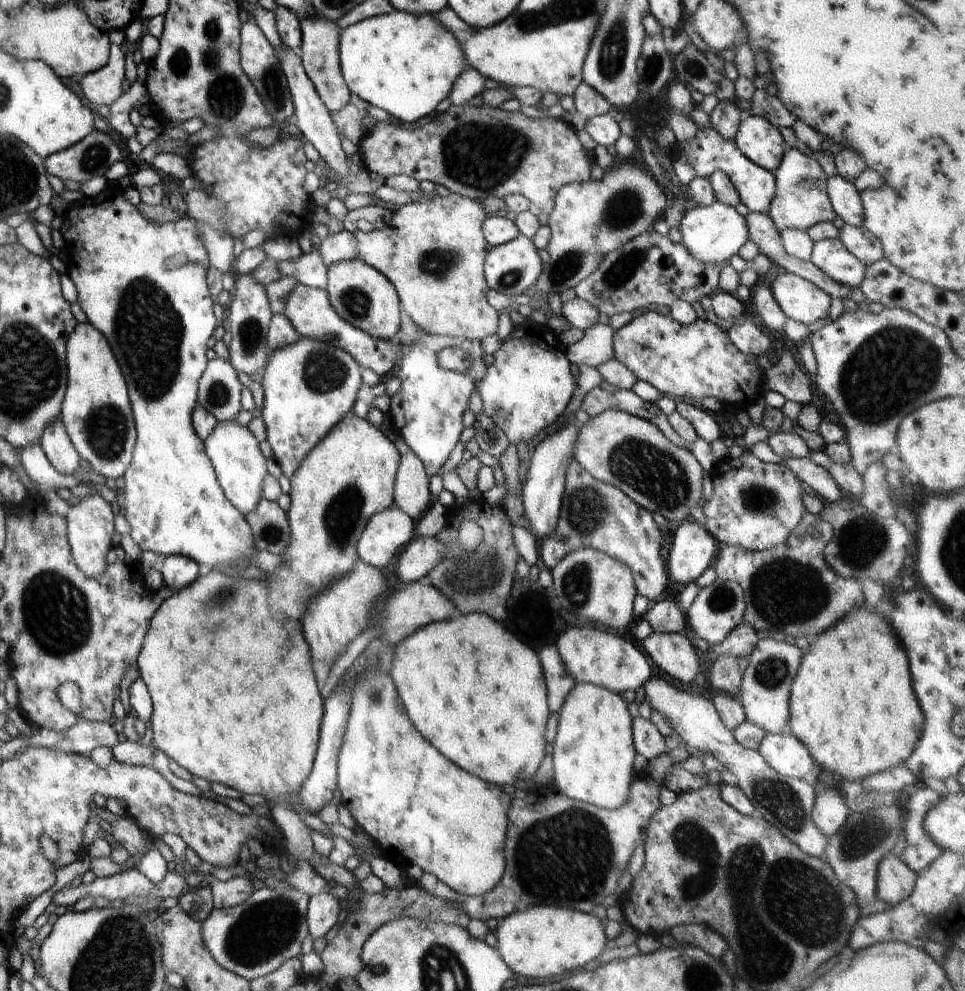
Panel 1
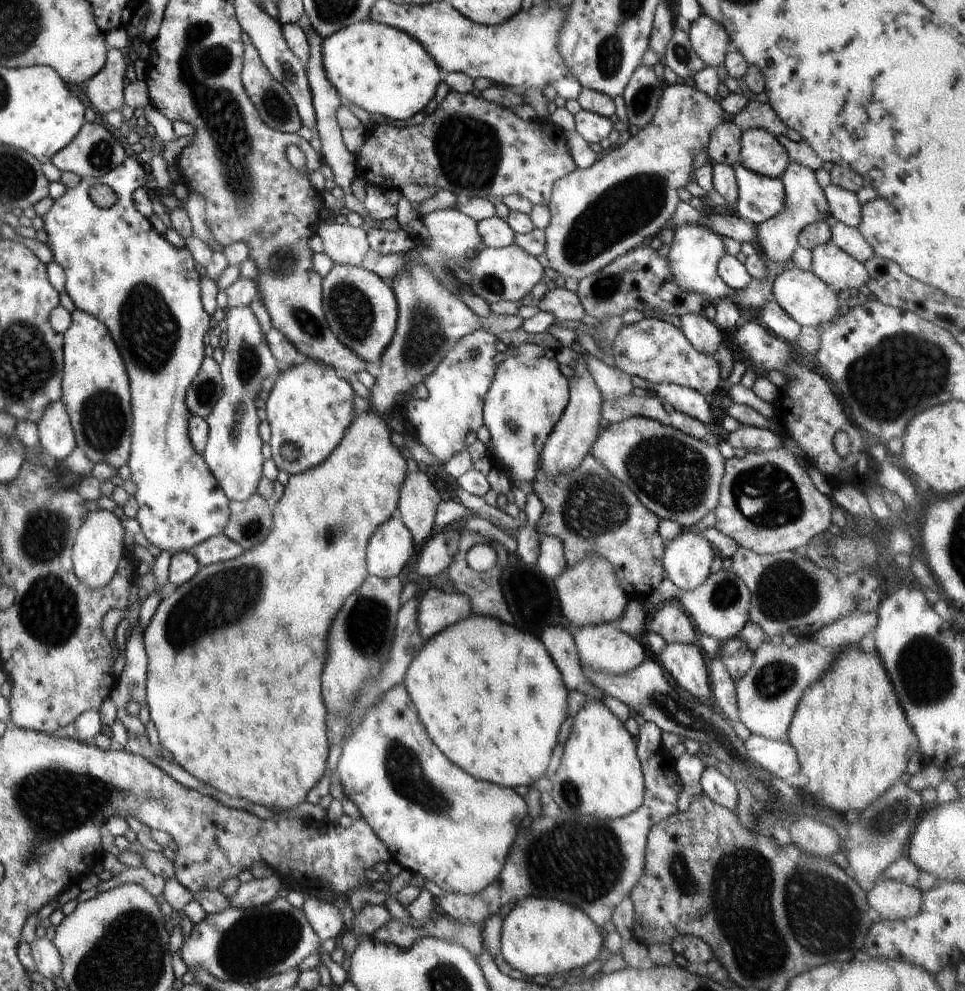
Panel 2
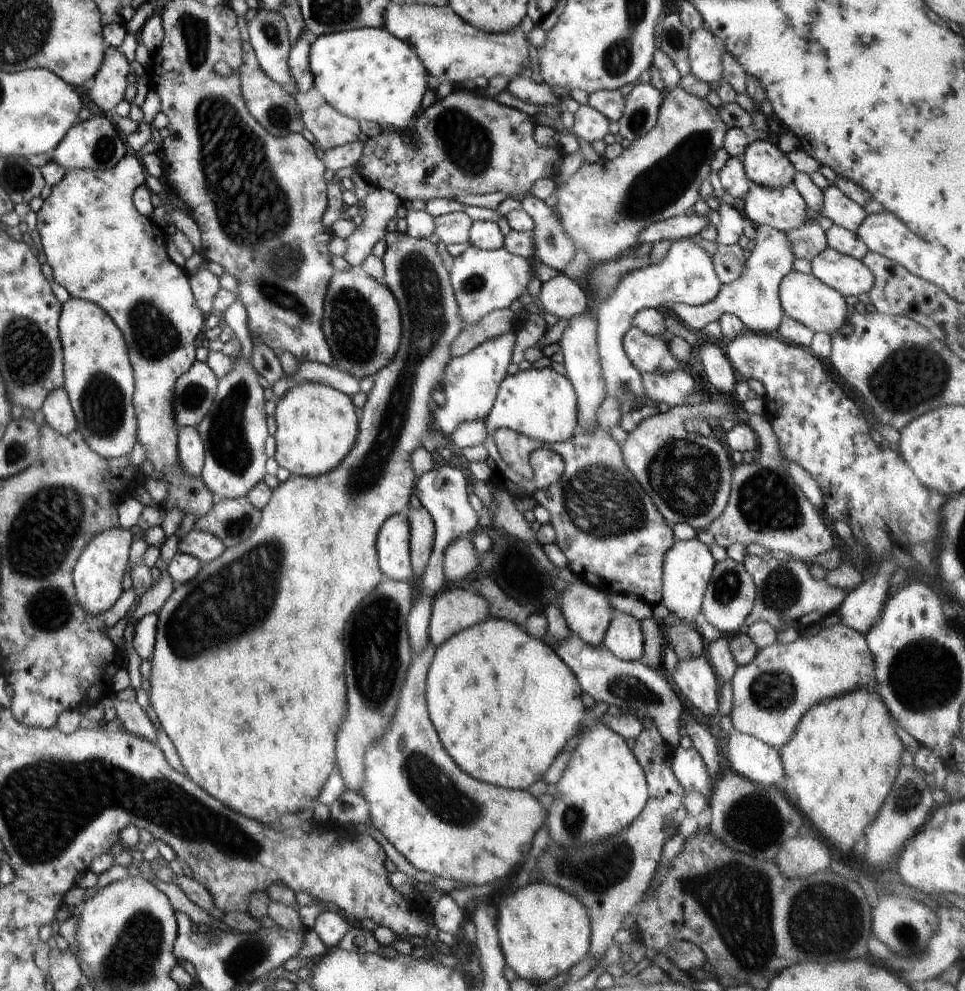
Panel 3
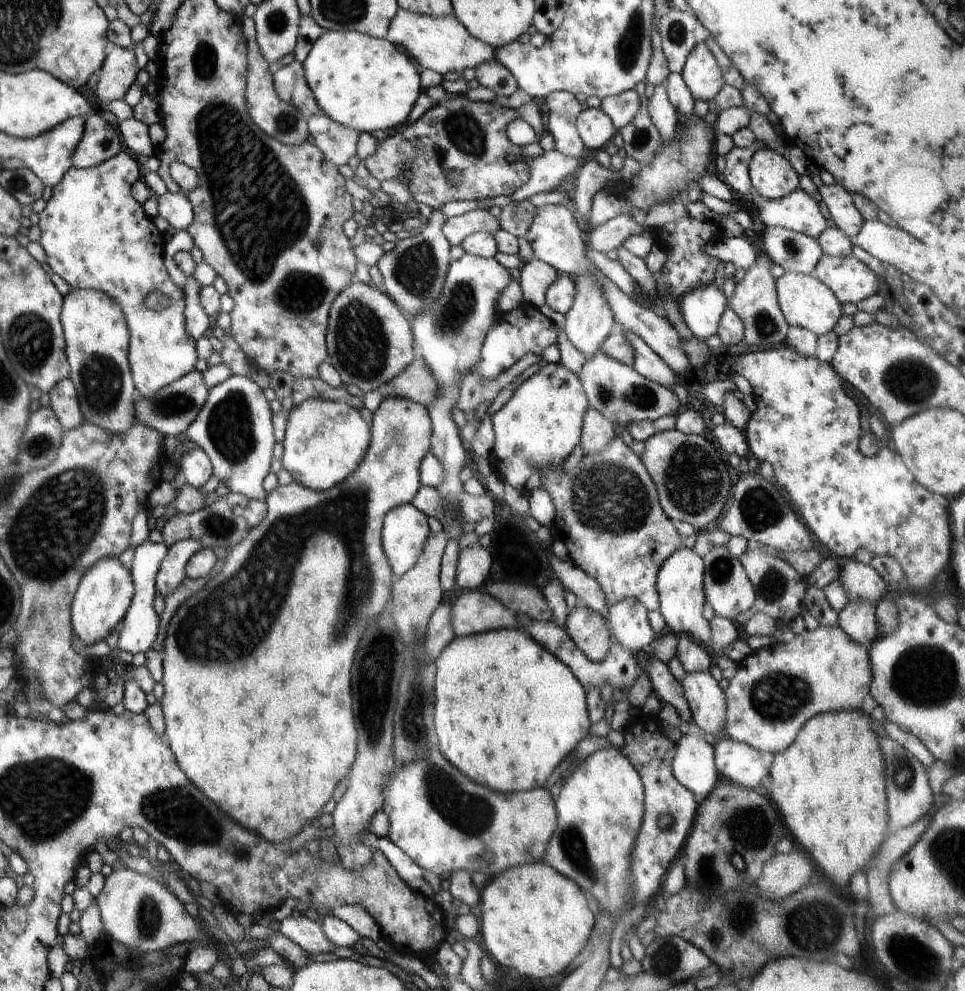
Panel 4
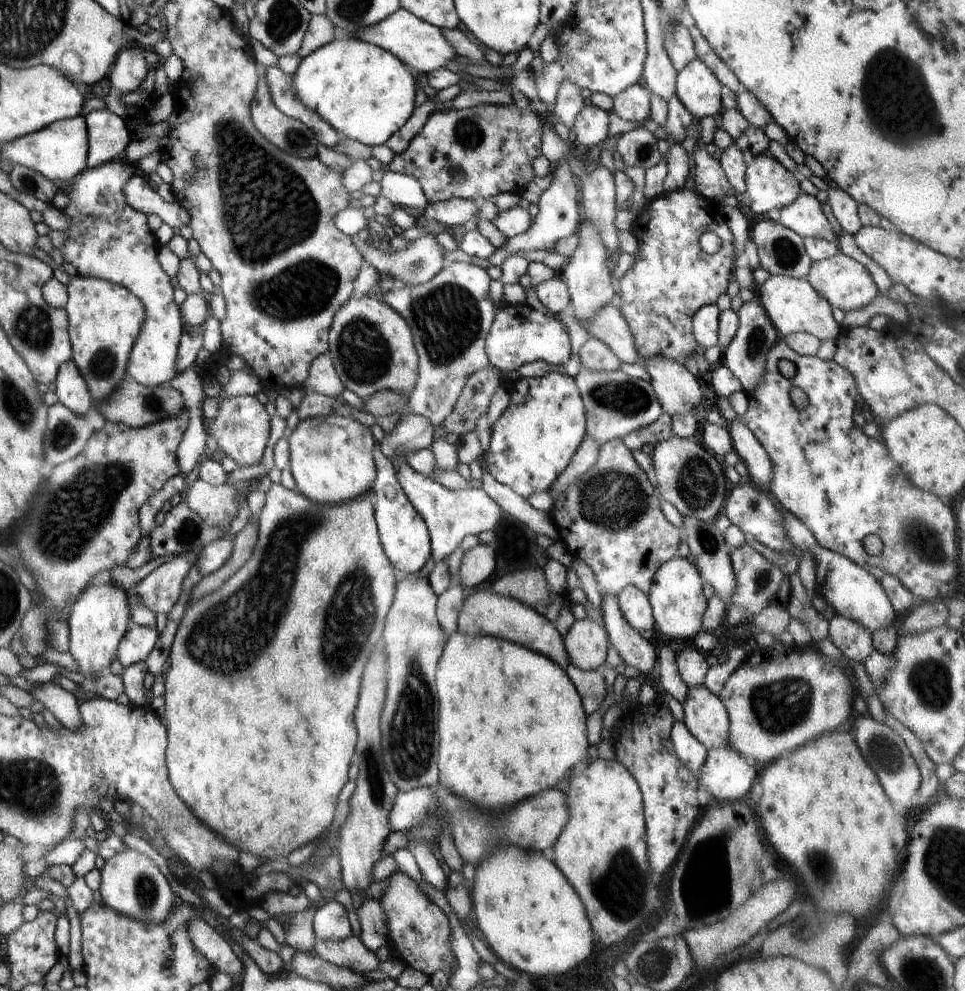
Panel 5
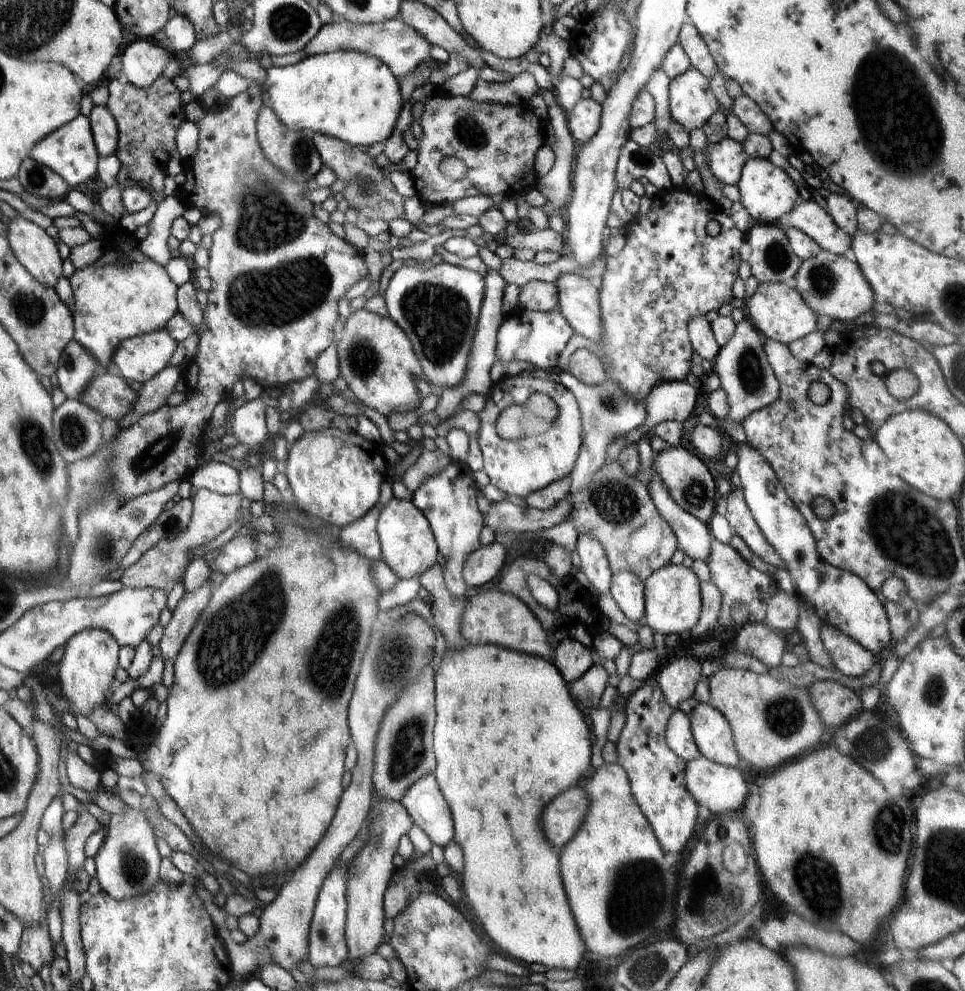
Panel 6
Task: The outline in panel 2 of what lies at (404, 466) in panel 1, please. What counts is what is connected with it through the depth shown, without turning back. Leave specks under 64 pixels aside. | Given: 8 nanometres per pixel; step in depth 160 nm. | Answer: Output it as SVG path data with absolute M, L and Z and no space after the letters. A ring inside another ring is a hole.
M424 471L407 472L400 494L397 515L412 532L416 551L434 533L436 508L441 497L438 486Z

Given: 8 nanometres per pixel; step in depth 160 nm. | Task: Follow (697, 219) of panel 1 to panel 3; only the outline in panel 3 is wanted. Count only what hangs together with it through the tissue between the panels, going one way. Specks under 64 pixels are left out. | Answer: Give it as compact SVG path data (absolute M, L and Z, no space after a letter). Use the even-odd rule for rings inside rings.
M688 238L674 241L668 254L658 265L647 265L643 268L634 269L626 273L617 284L615 293L605 302L595 304L595 317L598 323L597 345L601 362L601 371L605 380L605 396L606 398L616 399L621 404L632 404L632 408L642 408L652 403L643 385L642 375L636 370L636 367L630 362L626 356L622 337L624 333L631 327L631 318L642 308L657 308L660 305L668 303L684 303L685 305L699 307L703 304L712 302L717 298L720 282L716 271L714 270L713 260L706 252L697 246Z

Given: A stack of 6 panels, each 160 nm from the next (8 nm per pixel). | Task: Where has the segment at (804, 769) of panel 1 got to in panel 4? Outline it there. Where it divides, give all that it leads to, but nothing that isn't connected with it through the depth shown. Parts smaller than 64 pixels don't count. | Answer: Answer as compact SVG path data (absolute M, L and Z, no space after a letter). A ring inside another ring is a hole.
M717 740L713 746L715 767L719 772L720 780L730 780L741 787L759 790L762 780L769 775L769 770L764 767L761 752L737 740Z

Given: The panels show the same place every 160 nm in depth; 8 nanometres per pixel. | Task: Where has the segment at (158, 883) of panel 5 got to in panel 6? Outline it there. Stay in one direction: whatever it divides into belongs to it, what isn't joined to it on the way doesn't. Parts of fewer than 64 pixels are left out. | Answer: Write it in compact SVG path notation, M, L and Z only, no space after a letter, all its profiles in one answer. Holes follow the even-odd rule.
M126 805L122 813L110 814L109 825L101 828L106 833L94 857L95 877L101 890L117 901L129 899L150 890L160 879L161 856L156 847L153 826L150 821L147 821L143 810Z

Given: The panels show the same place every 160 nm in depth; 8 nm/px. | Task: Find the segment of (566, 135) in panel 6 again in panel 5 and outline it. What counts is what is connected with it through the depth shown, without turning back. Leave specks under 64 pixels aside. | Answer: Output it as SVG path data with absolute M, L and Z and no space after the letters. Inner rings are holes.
M562 160L554 168L552 173L552 181L548 189L542 194L538 200L538 214L534 218L534 223L522 235L513 237L508 241L506 247L501 248L504 252L535 252L546 251L554 252L554 244L558 240L564 240L578 232L578 226L582 220L582 210L580 206L580 194L578 183L572 182L572 174L570 166Z

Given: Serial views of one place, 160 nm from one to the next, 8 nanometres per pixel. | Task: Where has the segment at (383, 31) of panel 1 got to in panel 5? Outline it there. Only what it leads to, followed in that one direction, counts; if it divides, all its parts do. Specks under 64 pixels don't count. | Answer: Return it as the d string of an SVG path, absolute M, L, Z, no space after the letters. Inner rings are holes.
M339 33L330 44L324 44L302 59L300 66L292 74L292 94L298 102L302 102L308 110L320 114L337 132L367 146L384 145L390 136L408 122L419 103L416 99L417 85L418 82L414 81L409 69L394 54L360 38Z

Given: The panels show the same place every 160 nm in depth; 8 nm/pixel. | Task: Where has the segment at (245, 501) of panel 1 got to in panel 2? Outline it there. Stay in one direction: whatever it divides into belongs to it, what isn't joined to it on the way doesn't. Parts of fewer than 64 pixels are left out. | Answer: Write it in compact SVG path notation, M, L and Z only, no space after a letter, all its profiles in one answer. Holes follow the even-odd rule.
M250 306L228 308L225 320L228 322L228 343L220 364L224 396L205 419L209 434L203 458L226 497L232 501L244 502L257 493L265 461L262 455L263 442L258 432L261 421L254 401L265 395L264 380L277 378L282 369L270 352L266 334L262 332Z

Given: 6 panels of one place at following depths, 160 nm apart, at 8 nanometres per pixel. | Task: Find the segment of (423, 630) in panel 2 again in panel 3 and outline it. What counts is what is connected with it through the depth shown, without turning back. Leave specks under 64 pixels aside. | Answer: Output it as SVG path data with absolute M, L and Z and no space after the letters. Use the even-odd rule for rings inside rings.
M451 589L432 599L429 640L440 646L461 630L492 617L488 602L473 589Z

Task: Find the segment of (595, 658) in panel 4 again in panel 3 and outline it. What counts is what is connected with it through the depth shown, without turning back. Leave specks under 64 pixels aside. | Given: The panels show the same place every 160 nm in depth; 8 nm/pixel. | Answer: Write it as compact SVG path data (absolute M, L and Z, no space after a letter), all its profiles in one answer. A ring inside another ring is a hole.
M580 577L561 591L560 608L569 629L593 647L602 646L615 612L607 594Z

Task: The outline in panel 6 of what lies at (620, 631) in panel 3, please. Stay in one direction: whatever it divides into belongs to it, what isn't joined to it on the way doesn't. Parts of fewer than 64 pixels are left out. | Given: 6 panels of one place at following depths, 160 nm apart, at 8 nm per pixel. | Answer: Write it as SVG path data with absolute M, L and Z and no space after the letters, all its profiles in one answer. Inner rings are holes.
M633 572L613 573L609 593L628 620L637 622L642 618L645 607L643 582Z

